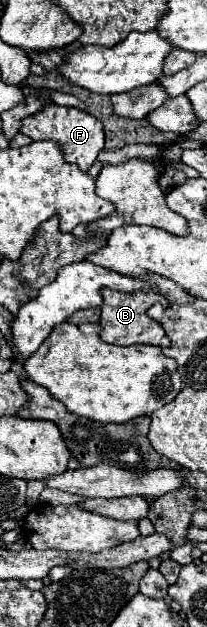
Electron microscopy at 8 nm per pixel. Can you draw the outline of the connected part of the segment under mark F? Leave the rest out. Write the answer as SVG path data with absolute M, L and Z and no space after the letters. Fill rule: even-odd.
M48 104L40 112L24 118L20 132L30 136L32 140L54 140L62 148L64 160L78 164L82 172L90 170L90 166L96 162L98 154L104 148L104 130L102 130L100 120L96 120L94 116L90 116L84 110L58 106L58 104Z

